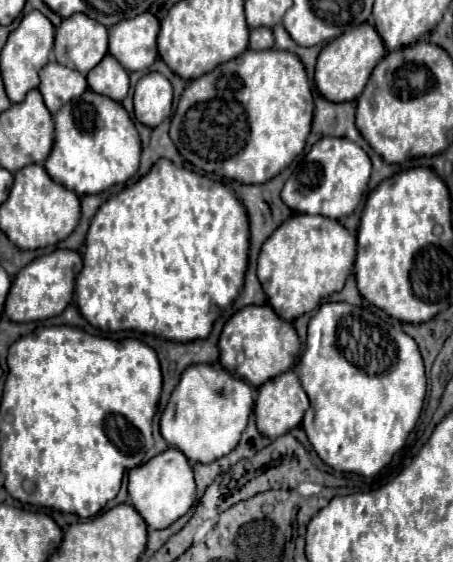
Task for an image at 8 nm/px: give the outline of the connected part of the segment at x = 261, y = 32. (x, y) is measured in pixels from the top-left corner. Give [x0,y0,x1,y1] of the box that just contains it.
[250,27,274,49]

